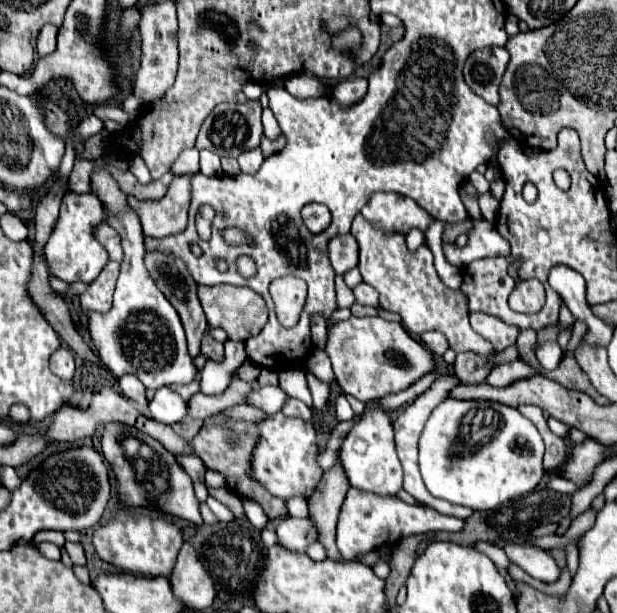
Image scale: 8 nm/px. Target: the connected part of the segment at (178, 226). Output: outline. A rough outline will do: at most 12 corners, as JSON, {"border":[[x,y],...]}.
{"border":[[174,177],[158,201],[128,197],[144,235],[168,237],[188,223],[190,179]]}

